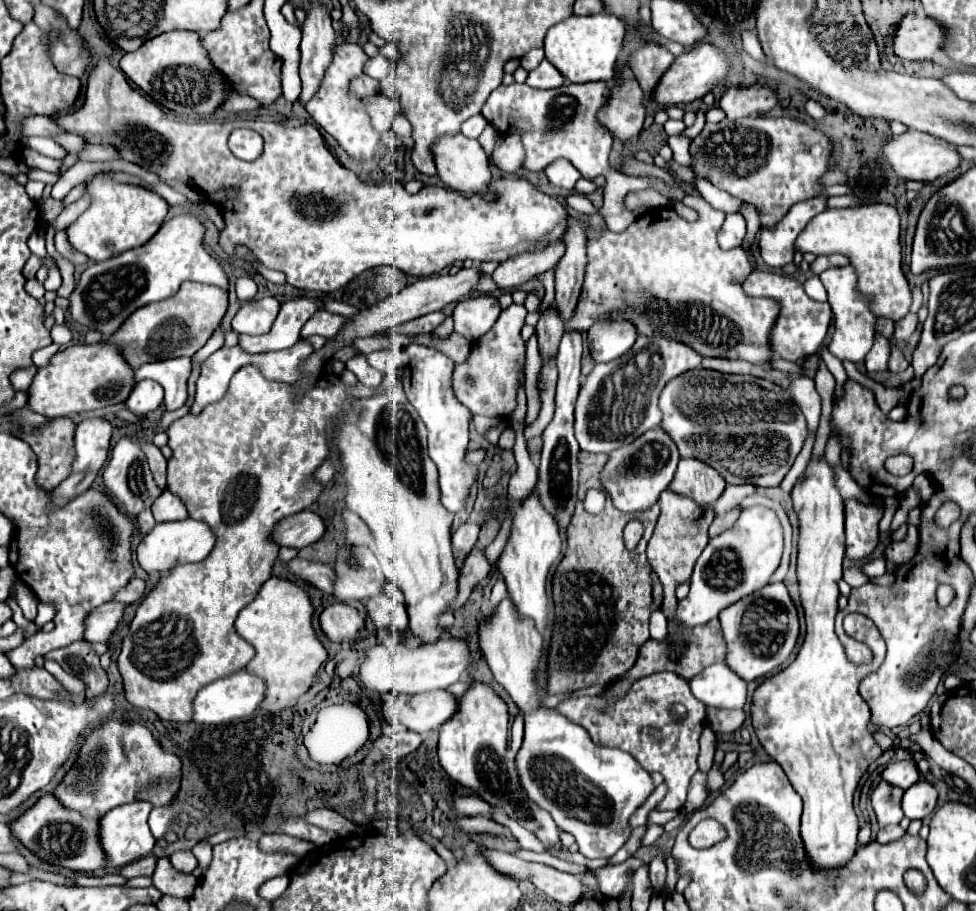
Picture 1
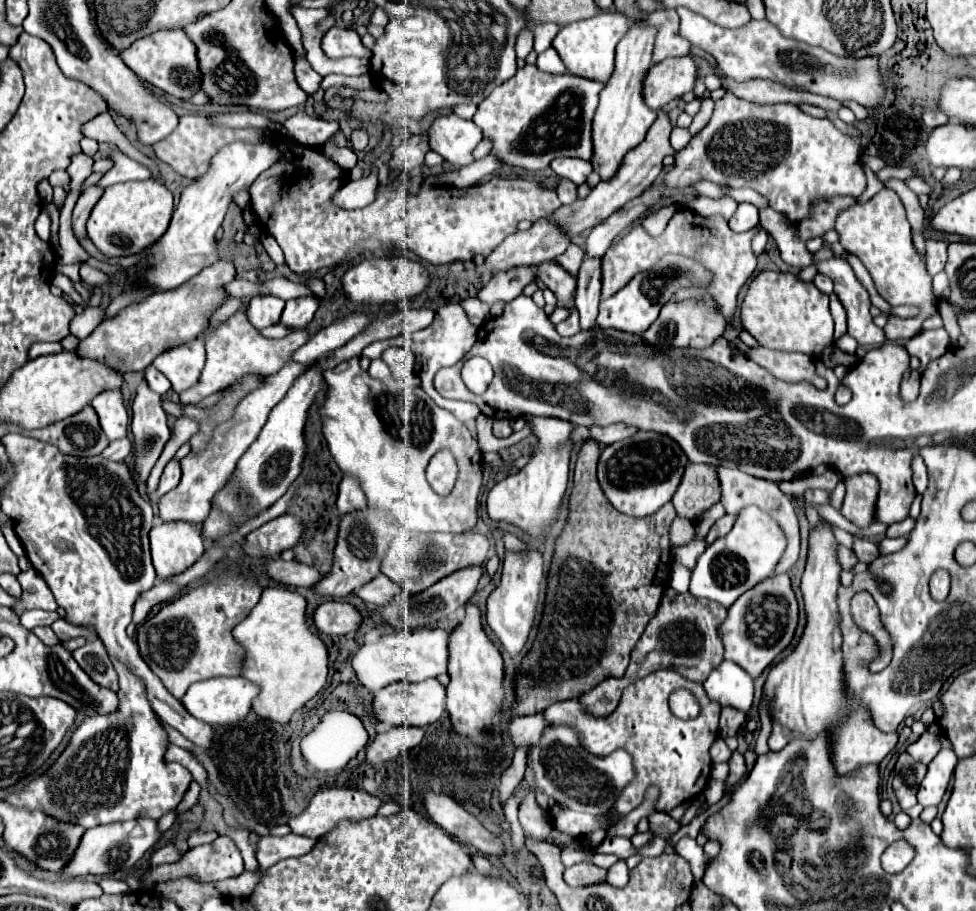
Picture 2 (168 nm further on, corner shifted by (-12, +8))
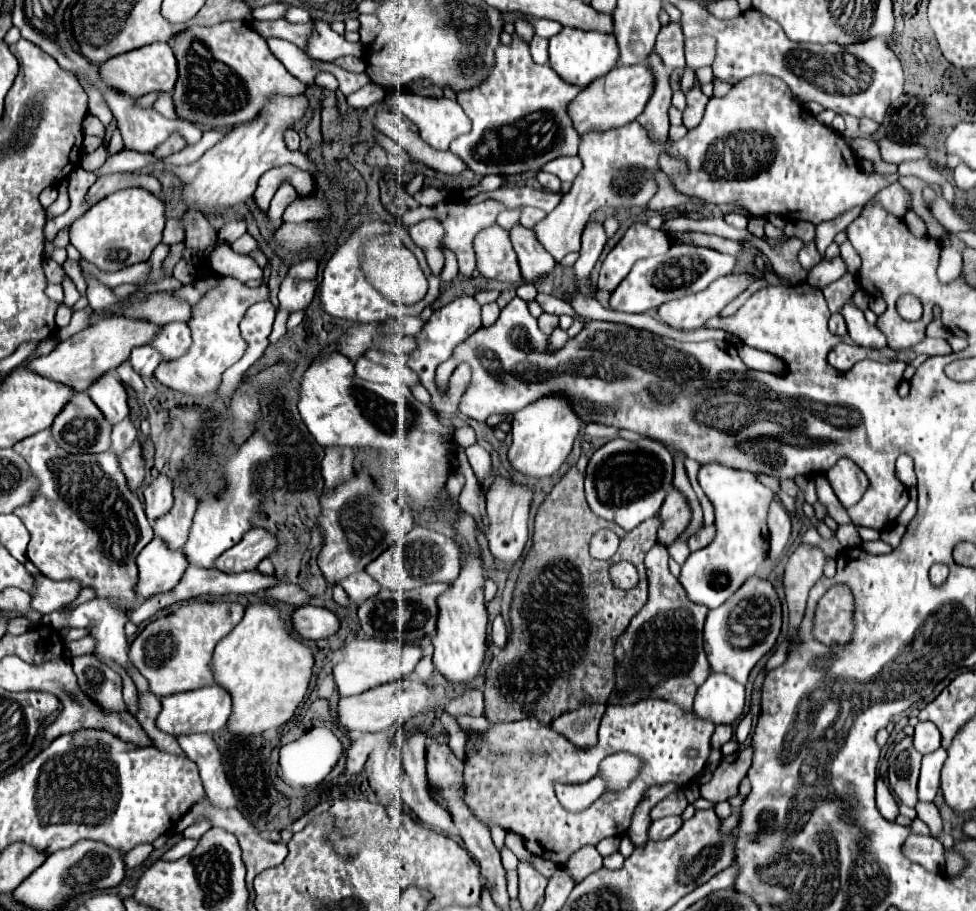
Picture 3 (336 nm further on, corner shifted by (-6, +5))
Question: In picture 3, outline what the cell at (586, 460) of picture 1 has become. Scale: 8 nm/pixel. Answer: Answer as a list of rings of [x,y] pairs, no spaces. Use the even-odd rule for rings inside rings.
[[[570,467],[570,471],[554,485],[550,495],[538,507],[536,513],[536,527],[534,527],[534,543],[530,553],[524,559],[522,575],[518,587],[514,591],[514,601],[510,607],[510,621],[512,621],[512,639],[506,643],[504,649],[496,651],[490,669],[486,671],[486,687],[484,687],[484,701],[486,701],[486,717],[492,723],[502,721],[520,721],[530,715],[542,719],[542,723],[552,723],[562,711],[576,709],[580,703],[596,701],[606,703],[608,695],[614,689],[614,645],[618,637],[630,625],[630,619],[644,607],[648,599],[648,581],[644,569],[644,555],[658,543],[656,535],[660,529],[662,519],[658,515],[640,523],[634,531],[620,529],[614,521],[606,521],[594,515],[584,497],[584,475],[578,467]],[[598,529],[612,529],[620,537],[620,547],[610,561],[596,561],[588,553],[590,537]],[[630,561],[640,581],[632,589],[620,589],[610,579],[610,563]]]

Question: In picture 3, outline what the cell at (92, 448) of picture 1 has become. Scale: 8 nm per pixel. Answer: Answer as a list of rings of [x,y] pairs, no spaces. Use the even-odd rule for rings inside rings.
[[[102,375],[96,383],[88,387],[88,395],[94,401],[94,405],[100,409],[104,419],[114,427],[128,415],[128,403],[126,403],[126,389],[124,385],[110,375]]]

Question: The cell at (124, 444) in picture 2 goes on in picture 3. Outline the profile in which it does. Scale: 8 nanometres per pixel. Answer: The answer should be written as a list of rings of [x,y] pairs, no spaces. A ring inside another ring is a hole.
[[[126,417],[122,423],[118,423],[116,429],[112,429],[112,447],[110,449],[116,455],[122,455],[134,443],[136,437],[138,437],[138,429],[134,427],[132,419]]]

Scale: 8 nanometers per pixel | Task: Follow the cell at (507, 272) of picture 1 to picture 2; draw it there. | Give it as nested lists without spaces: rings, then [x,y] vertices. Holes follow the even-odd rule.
[[[658,110],[658,118],[654,120],[654,124],[650,126],[646,140],[640,142],[634,150],[630,150],[618,170],[618,174],[608,180],[608,182],[600,182],[588,196],[584,199],[578,199],[568,206],[558,208],[552,216],[548,216],[548,220],[556,222],[560,228],[564,228],[568,232],[570,238],[578,236],[582,230],[592,228],[596,224],[600,224],[602,220],[606,220],[612,212],[620,210],[620,206],[624,206],[628,200],[640,196],[648,186],[652,186],[652,182],[658,178],[658,174],[662,172],[662,158],[666,154],[674,154],[674,148],[670,146],[670,132],[672,132],[672,124],[670,118],[664,110]]]

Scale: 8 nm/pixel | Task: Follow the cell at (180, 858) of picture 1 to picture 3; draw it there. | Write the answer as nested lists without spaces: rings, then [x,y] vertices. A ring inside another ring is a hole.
[[[202,821],[202,823],[194,823],[192,827],[184,829],[184,837],[190,837],[190,839],[196,839],[196,841],[198,841],[208,829],[210,829],[210,823],[206,823],[206,821]]]

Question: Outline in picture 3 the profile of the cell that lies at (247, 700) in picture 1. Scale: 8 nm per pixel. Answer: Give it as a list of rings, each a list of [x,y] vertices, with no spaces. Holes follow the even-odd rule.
[[[210,685],[178,695],[170,695],[162,699],[162,713],[158,715],[158,727],[174,737],[190,735],[190,733],[216,733],[226,729],[228,719],[232,715],[232,697],[220,685]]]

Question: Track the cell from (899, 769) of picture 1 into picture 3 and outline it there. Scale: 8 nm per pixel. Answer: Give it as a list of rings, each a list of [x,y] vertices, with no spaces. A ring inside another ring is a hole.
[[[918,723],[914,731],[914,747],[918,753],[926,755],[940,747],[940,731],[934,723]]]

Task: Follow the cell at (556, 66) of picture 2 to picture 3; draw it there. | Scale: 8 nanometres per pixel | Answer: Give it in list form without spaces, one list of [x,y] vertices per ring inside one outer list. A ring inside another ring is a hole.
[[[534,37],[532,43],[530,43],[530,53],[532,53],[532,59],[540,65],[546,65],[548,63],[548,39],[540,39],[540,37]]]

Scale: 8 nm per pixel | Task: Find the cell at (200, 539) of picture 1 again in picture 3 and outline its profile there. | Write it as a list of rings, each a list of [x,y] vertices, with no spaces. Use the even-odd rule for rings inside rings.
[[[154,537],[138,555],[138,585],[136,593],[140,599],[148,599],[150,595],[170,591],[182,579],[188,569],[186,555],[176,549],[172,551],[162,539]]]

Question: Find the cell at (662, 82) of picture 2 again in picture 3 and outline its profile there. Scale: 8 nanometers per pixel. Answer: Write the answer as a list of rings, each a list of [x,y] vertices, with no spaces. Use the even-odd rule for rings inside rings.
[[[634,65],[634,67],[616,67],[606,77],[596,79],[570,103],[570,117],[574,119],[574,127],[578,127],[578,133],[586,133],[590,129],[612,129],[618,125],[632,123],[646,107],[646,103],[652,97],[656,85],[656,77],[650,67],[646,65]]]

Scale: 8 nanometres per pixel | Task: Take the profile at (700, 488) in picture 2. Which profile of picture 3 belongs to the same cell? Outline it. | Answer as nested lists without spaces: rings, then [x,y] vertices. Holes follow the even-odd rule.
[[[672,489],[664,499],[660,517],[662,527],[658,531],[658,543],[670,545],[692,521],[692,509],[688,505],[688,499],[678,489]]]

